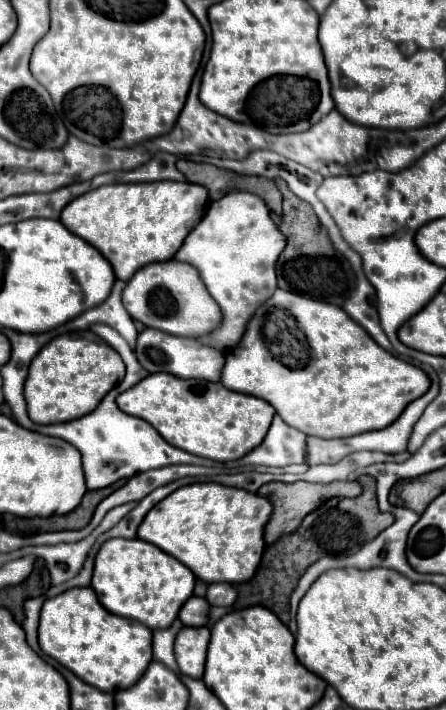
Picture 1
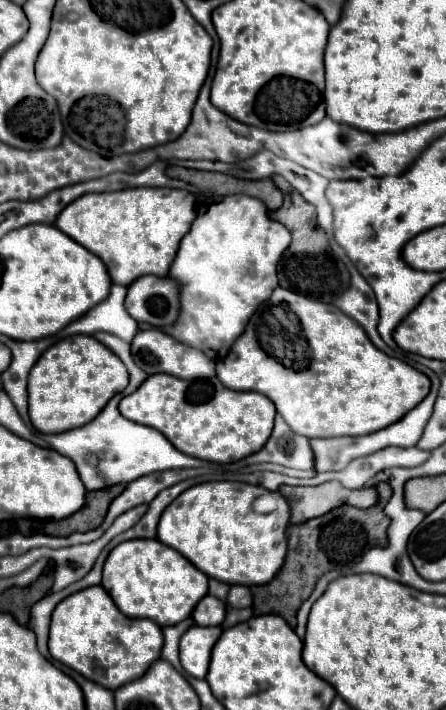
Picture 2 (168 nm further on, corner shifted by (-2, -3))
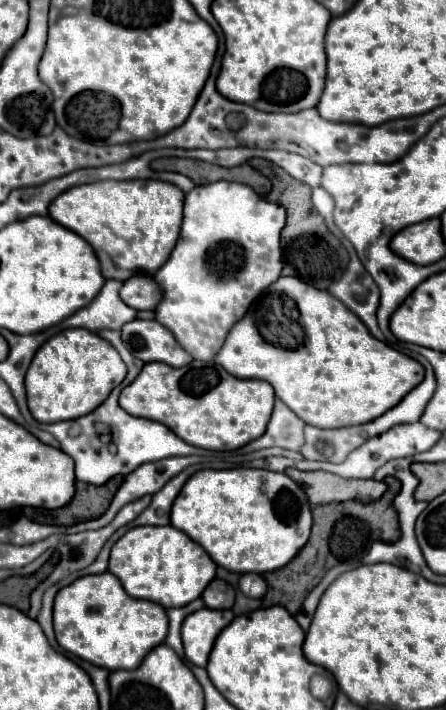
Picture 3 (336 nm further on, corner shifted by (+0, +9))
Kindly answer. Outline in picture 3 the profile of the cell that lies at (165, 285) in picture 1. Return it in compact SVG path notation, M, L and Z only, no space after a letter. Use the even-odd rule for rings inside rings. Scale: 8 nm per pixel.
M133 276L121 288L121 300L135 310L155 310L163 298L161 294L161 288L149 276Z

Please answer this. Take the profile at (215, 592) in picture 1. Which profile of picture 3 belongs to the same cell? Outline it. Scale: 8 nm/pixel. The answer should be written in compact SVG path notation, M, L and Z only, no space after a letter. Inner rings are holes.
M243 574L239 580L239 590L249 598L263 598L267 592L267 582L261 574Z

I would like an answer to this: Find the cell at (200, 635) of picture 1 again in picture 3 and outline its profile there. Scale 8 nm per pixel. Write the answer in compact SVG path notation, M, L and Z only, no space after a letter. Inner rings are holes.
M203 608L189 614L181 628L187 660L197 666L205 666L215 638L227 624L231 624L233 618L235 614L231 610L211 610L211 608Z

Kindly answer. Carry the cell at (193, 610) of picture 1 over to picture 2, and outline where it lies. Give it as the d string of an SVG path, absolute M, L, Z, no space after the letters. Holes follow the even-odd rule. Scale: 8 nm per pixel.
M205 596L205 598L201 598L201 602L197 604L197 608L193 610L191 616L193 616L195 624L199 624L199 626L217 626L225 618L225 608L227 608L227 604L223 600Z

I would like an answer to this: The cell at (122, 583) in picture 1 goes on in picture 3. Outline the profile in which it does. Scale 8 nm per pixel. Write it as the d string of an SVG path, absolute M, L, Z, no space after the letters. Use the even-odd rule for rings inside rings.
M137 526L131 528L111 550L109 572L115 574L125 592L133 598L151 600L163 608L185 606L199 598L215 578L217 566L211 556L187 534L173 526Z

